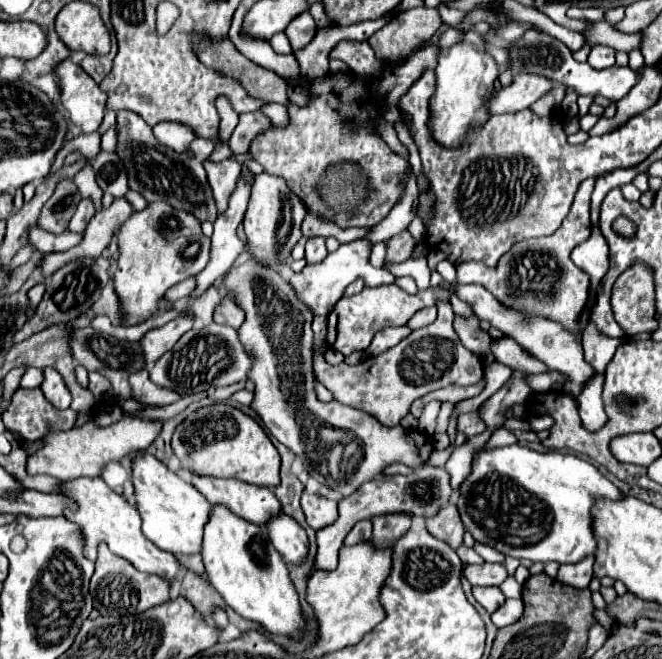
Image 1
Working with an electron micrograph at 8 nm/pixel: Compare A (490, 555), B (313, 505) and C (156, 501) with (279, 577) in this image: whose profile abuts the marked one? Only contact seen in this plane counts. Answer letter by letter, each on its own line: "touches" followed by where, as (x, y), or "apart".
A: apart
B: apart
C: touches (203, 528)

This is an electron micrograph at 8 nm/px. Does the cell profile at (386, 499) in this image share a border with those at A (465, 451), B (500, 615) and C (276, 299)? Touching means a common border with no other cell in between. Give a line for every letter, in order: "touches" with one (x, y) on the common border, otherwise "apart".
A: touches (449, 479)
B: apart
C: touches (362, 484)

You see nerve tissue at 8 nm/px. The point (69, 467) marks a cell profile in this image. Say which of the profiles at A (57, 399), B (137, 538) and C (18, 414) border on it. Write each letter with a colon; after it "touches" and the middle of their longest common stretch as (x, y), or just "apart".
A: apart
B: touches (79, 477)
C: touches (58, 431)

